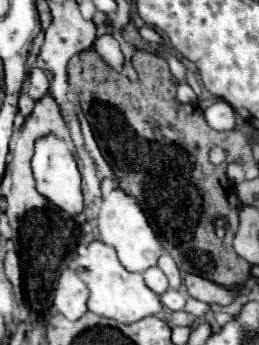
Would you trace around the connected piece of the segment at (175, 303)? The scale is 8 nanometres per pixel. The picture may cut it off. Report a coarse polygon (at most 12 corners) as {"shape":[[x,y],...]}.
{"shape":[[168,289],[160,295],[162,305],[180,311],[186,305],[184,291]]}

